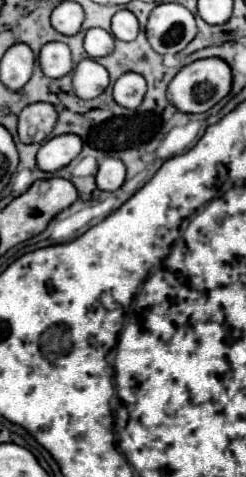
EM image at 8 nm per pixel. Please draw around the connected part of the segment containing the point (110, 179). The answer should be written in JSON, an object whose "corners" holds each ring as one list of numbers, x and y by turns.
{"corners":[[107,158,101,160,99,172,97,172,97,186,99,190,117,190,125,182,126,167,121,160]]}

